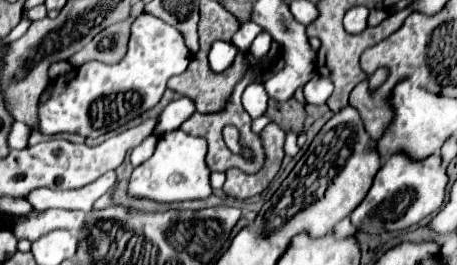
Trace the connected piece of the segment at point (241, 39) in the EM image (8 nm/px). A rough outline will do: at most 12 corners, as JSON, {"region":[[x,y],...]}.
{"region":[[250,21],[240,26],[233,43],[248,51],[253,40],[264,29]]}

